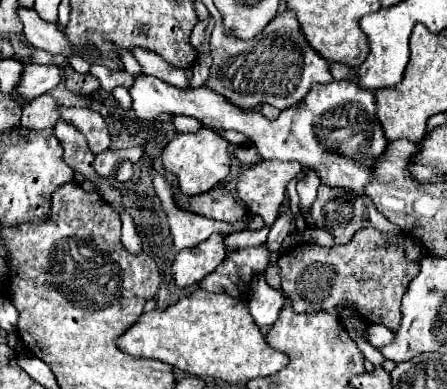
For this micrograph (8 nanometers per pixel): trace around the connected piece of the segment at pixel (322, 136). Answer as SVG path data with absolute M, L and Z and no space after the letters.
M146 73L134 77L130 97L132 111L138 119L150 121L162 113L190 115L212 129L240 131L252 139L262 159L298 161L302 163L302 167L312 169L322 183L356 193L364 191L364 187L374 179L372 167L378 159L384 157L390 143L376 115L374 93L358 89L354 79L312 85L308 95L298 105L284 109L274 121L266 119L260 111L240 109L224 101L222 95L208 91L206 87L180 89Z

